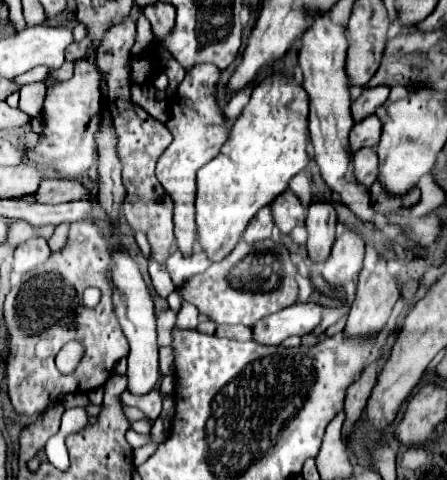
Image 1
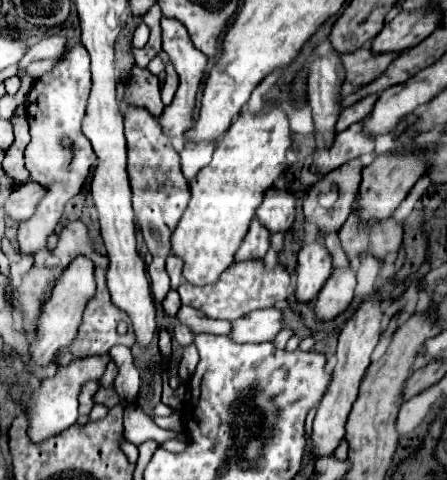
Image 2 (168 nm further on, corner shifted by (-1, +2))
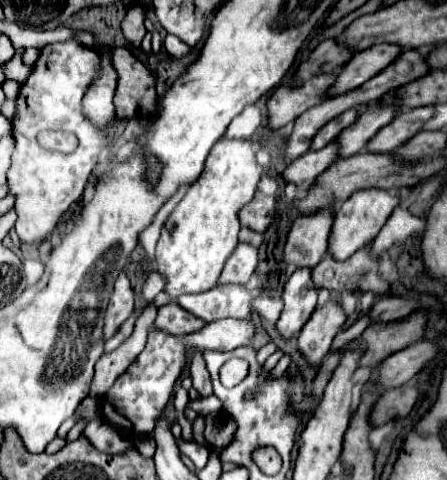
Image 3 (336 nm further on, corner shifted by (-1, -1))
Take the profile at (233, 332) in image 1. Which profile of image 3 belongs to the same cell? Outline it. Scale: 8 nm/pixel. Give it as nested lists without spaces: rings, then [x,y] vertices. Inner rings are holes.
[[[165,305],[165,307],[159,307],[159,313],[157,313],[157,319],[155,319],[155,325],[161,329],[161,331],[167,331],[175,337],[185,337],[189,333],[197,333],[205,327],[205,321],[201,321],[199,317],[191,315],[189,311],[181,309],[179,305]]]

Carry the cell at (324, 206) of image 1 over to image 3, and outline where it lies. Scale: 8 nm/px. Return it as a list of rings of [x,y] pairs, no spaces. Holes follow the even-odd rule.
[[[295,269],[283,289],[283,313],[277,321],[277,329],[285,339],[295,337],[311,317],[317,305],[317,285],[311,279],[311,269]]]

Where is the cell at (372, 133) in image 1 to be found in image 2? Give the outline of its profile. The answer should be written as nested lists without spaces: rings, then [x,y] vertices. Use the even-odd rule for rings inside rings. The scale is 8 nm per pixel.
[[[357,122],[347,130],[339,132],[331,148],[321,148],[315,152],[315,158],[317,158],[315,166],[319,172],[329,172],[353,158],[371,156],[373,148],[375,148],[373,138],[367,136],[367,132],[363,130],[363,124]]]

